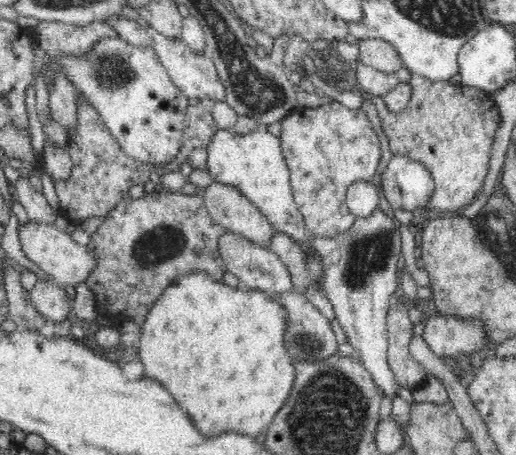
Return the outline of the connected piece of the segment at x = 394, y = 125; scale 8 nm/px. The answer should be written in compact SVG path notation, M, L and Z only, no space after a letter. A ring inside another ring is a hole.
M412 74L410 81L411 99L399 113L388 111L383 97L367 98L376 105L392 154L413 158L431 172L435 189L424 208L446 215L458 213L475 200L487 175L499 110L491 96L479 88L433 81L419 74Z

